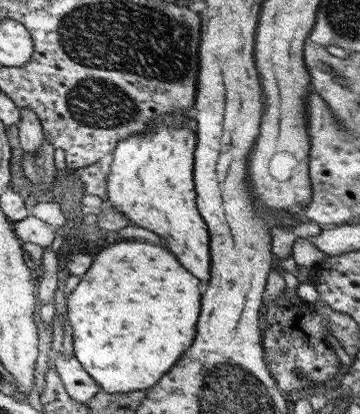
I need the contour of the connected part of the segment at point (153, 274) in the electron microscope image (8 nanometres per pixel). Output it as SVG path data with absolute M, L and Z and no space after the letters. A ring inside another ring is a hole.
M120 241L97 255L92 267L67 298L68 323L72 327L76 359L100 385L102 392L148 391L168 373L168 367L188 351L196 337L196 321L200 317L200 281L188 273L168 249L150 242Z

